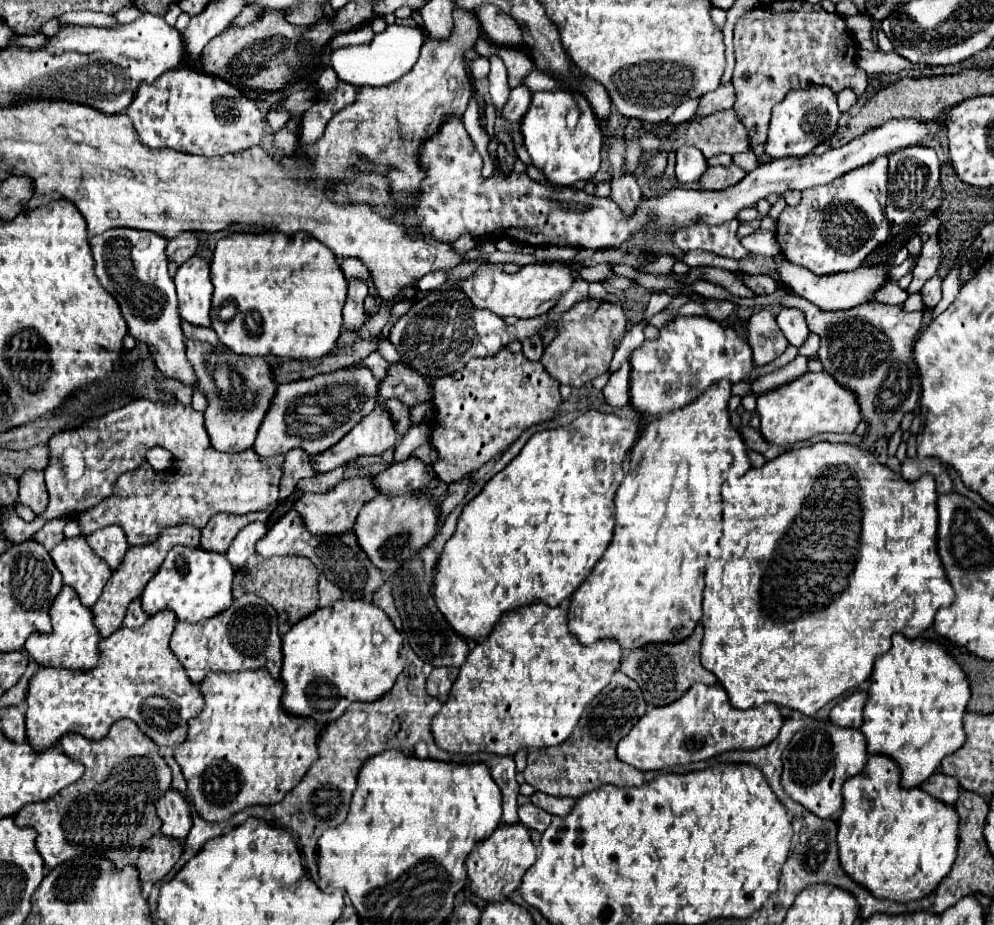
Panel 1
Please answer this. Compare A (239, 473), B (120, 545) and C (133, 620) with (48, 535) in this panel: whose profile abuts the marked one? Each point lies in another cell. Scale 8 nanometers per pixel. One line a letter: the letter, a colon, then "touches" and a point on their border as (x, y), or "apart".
A: touches (46, 521)
B: apart
C: apart

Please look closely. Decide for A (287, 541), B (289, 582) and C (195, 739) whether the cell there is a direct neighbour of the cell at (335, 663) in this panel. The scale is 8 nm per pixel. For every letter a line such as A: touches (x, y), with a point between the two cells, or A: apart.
A: touches (357, 598)
B: touches (298, 621)
C: touches (287, 712)

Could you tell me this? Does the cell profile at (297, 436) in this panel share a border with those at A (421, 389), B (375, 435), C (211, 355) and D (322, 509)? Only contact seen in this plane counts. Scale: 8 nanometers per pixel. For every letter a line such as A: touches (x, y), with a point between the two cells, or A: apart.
A: touches (377, 391)
B: touches (345, 434)
C: touches (264, 415)
D: apart

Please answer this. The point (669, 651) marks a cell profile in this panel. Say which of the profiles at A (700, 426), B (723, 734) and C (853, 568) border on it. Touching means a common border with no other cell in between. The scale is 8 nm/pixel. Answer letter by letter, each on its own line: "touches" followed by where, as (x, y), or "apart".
A: touches (664, 643)
B: touches (683, 694)
C: touches (699, 657)

